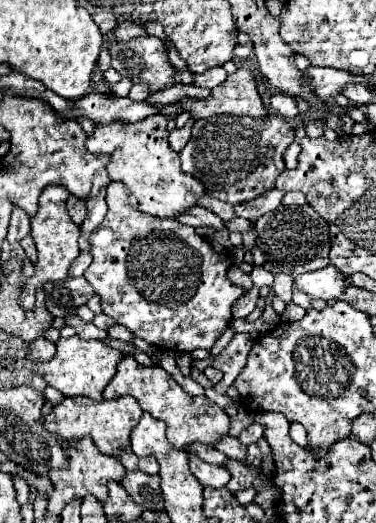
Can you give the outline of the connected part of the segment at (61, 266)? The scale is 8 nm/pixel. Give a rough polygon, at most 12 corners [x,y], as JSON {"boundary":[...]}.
{"boundary":[[51,184],[31,218],[37,248],[21,306],[31,310],[47,280],[67,278],[79,256],[69,190]]}

